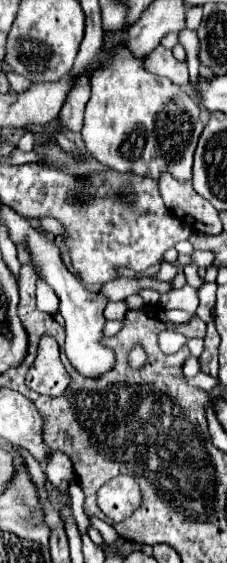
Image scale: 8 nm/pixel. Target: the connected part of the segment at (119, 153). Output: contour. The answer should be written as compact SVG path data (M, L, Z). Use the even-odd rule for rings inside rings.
M116 48L116 52L112 52L112 60L92 74L92 96L86 104L82 138L86 150L108 168L118 172L148 174L152 178L158 178L160 172L170 172L178 180L190 180L192 156L202 130L204 124L200 120L200 110L190 94L186 94L182 86L172 84L172 80L152 76L144 68L144 60L136 60L128 48Z

